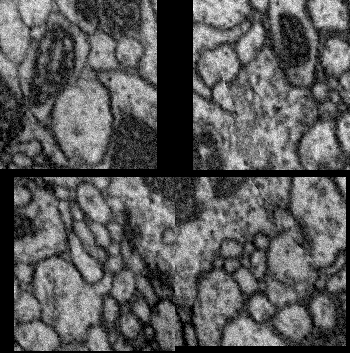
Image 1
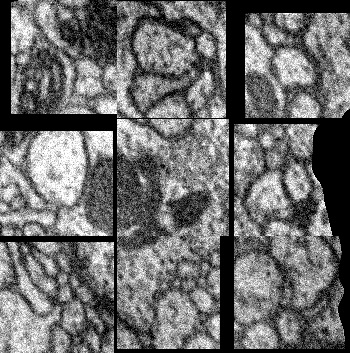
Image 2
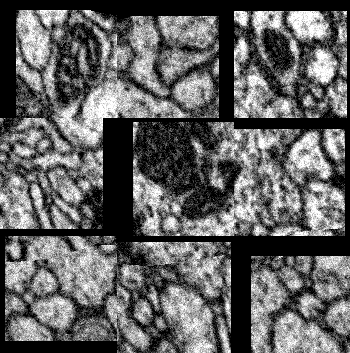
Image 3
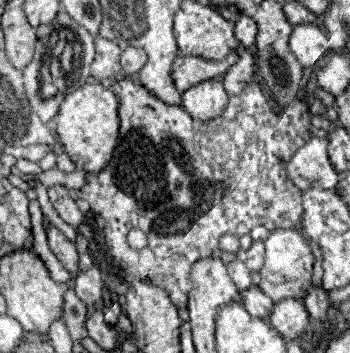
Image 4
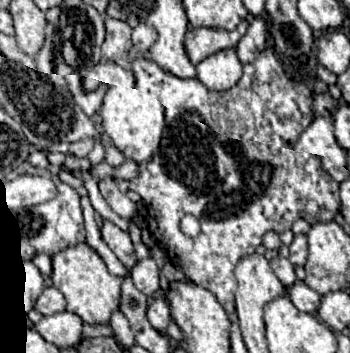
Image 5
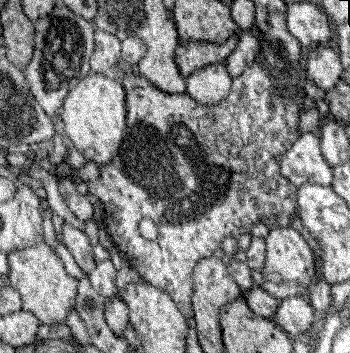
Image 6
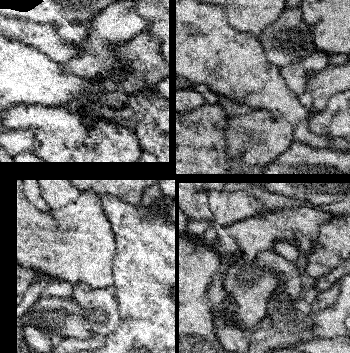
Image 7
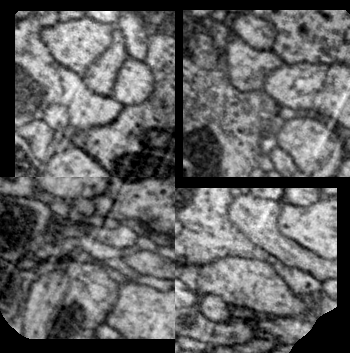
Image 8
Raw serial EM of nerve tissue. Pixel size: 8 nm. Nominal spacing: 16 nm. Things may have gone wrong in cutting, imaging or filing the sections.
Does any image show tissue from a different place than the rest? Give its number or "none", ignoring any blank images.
7

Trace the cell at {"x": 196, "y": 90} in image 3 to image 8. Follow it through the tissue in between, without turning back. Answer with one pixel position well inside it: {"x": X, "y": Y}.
{"x": 134, "y": 85}

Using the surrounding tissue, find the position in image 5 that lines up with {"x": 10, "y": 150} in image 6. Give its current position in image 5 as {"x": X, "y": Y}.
{"x": 50, "y": 150}

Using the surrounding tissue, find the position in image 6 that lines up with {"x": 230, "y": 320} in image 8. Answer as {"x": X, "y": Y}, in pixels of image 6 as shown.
{"x": 119, "y": 335}

